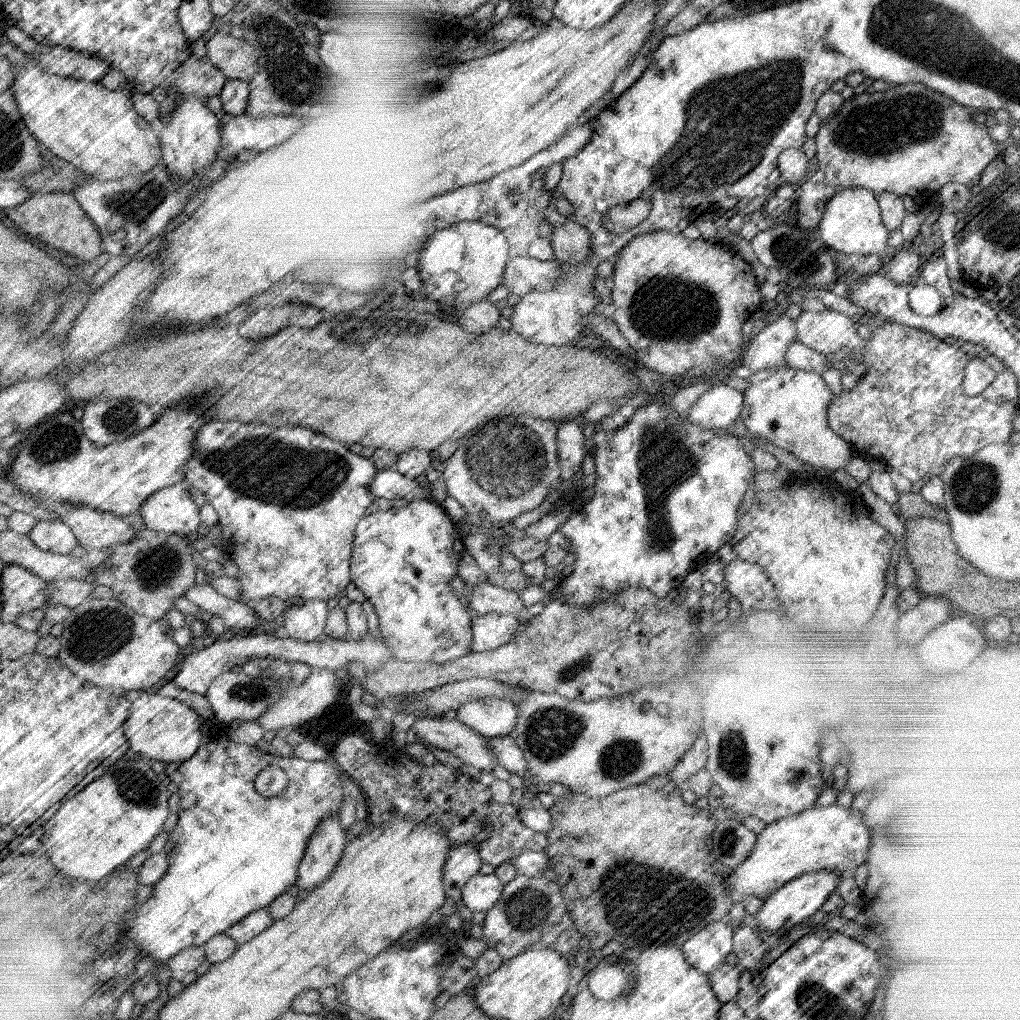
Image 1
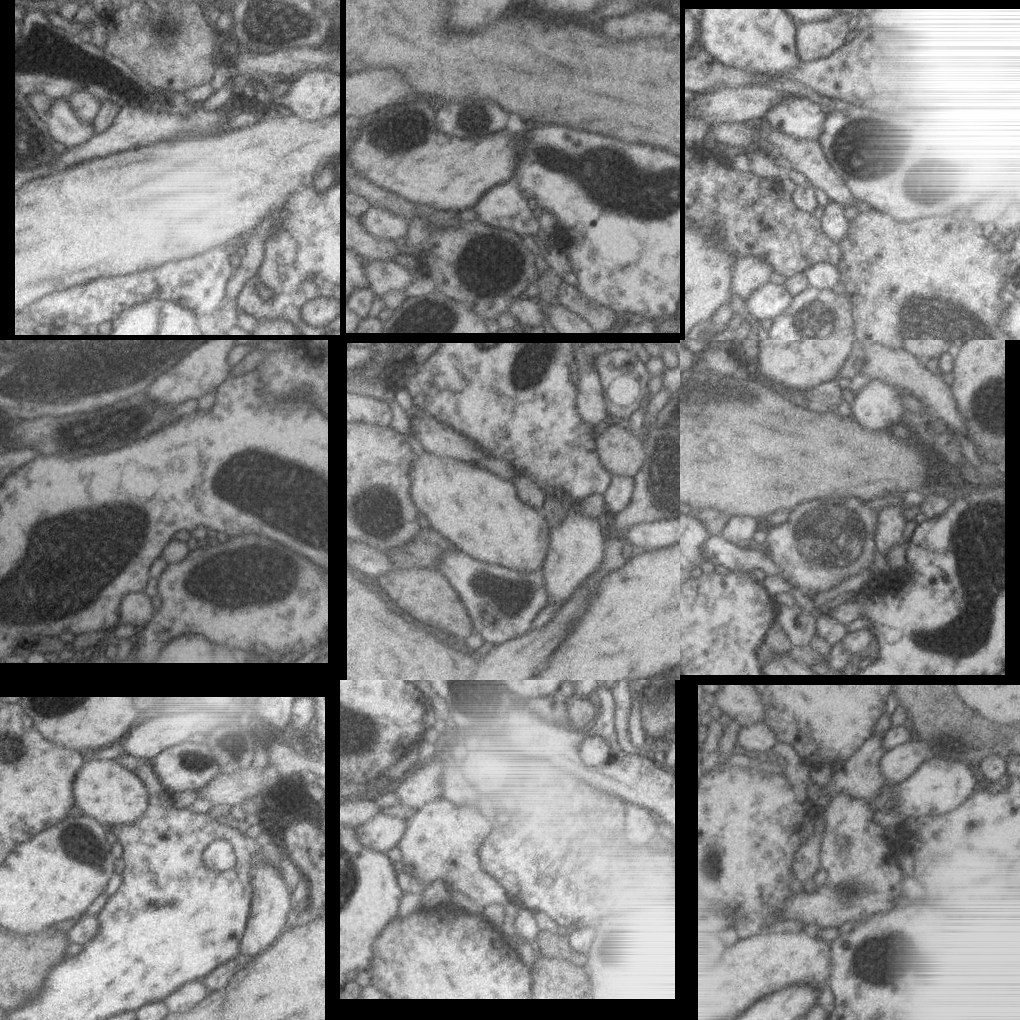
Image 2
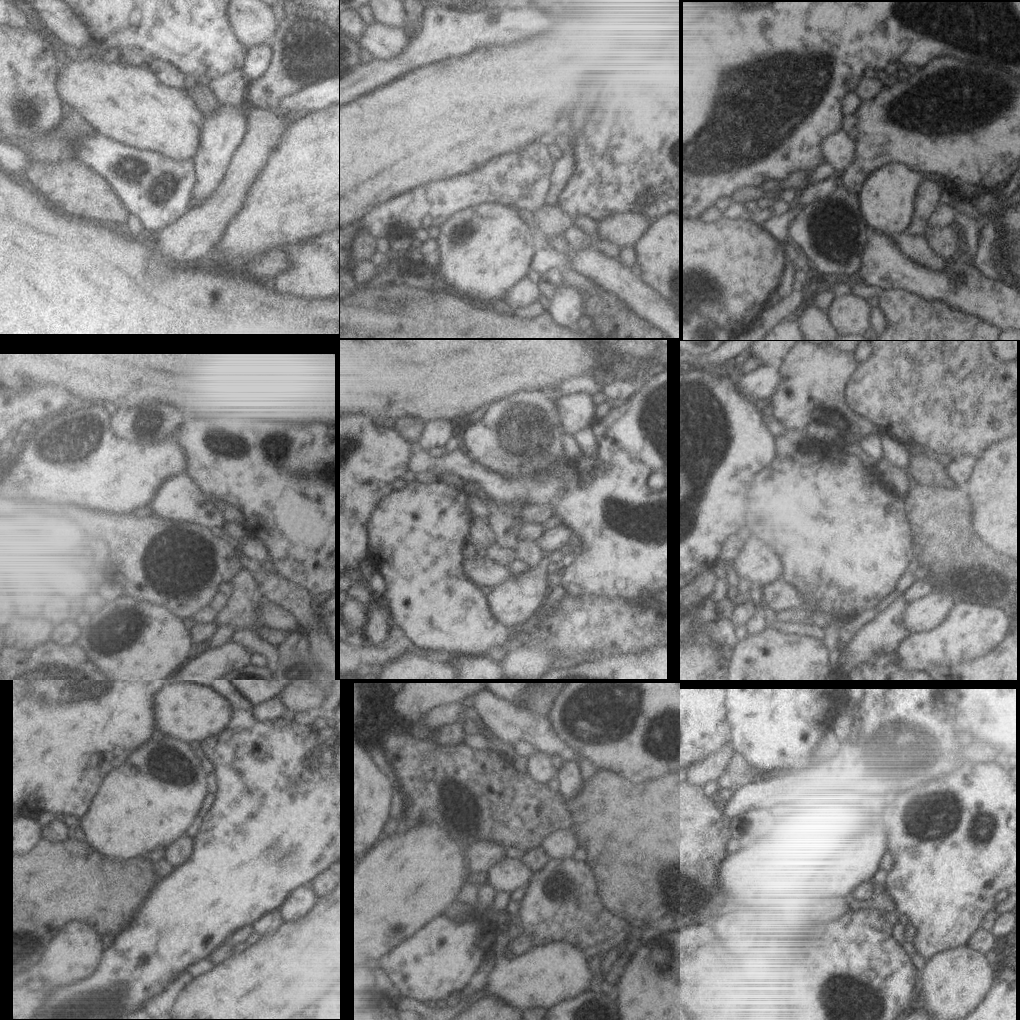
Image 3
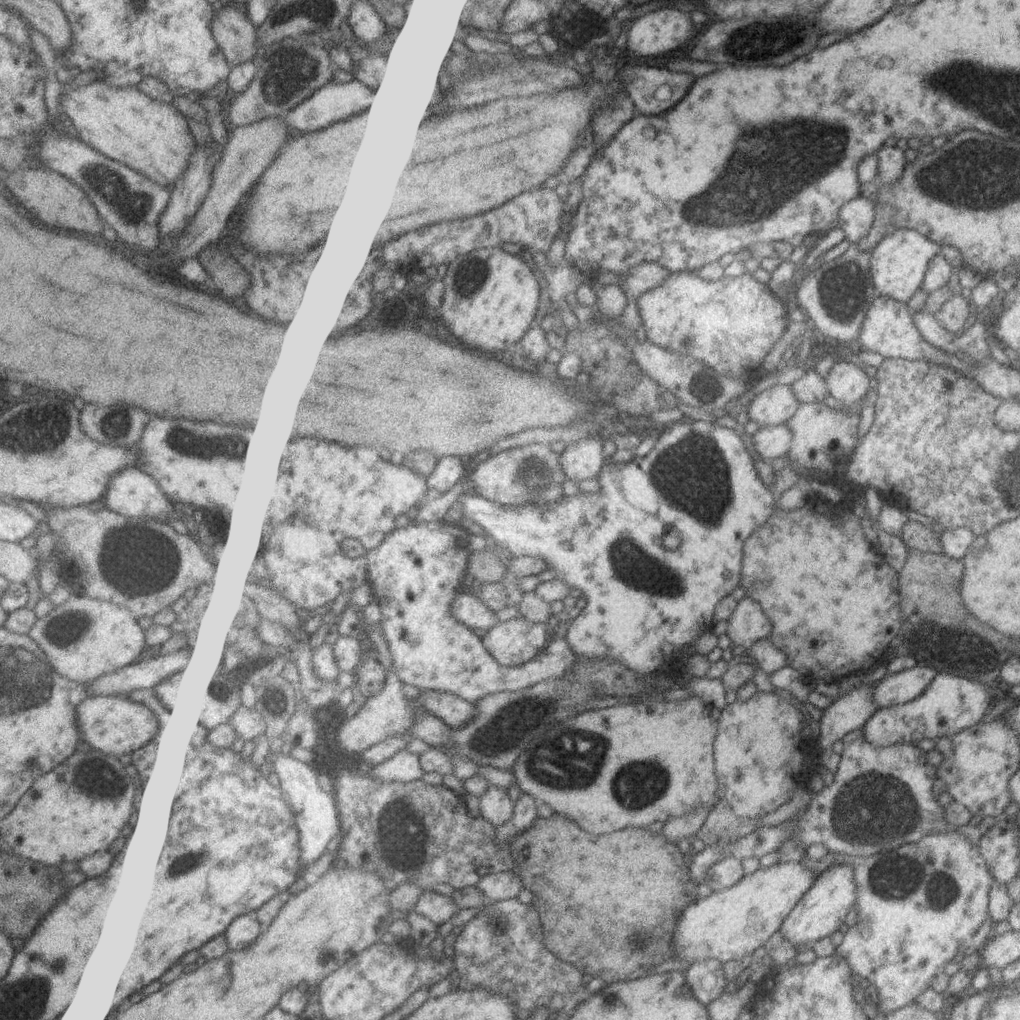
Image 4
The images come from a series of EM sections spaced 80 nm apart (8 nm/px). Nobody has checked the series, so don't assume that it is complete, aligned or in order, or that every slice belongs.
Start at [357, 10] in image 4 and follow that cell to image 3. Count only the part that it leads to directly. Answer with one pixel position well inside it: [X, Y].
[389, 9]

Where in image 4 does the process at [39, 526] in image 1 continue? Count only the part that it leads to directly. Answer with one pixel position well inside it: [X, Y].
[3, 522]

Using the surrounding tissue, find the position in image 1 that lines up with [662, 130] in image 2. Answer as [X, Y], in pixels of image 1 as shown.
[313, 415]

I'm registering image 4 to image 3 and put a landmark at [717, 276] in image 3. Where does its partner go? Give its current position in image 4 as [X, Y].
[717, 331]

